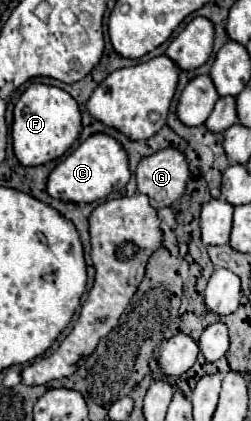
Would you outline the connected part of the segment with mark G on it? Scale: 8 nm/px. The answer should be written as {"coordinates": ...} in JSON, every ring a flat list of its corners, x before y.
{"coordinates":[[174,147,144,157,136,169,138,193,148,195,156,209,176,203,186,189,188,177,186,155]]}

